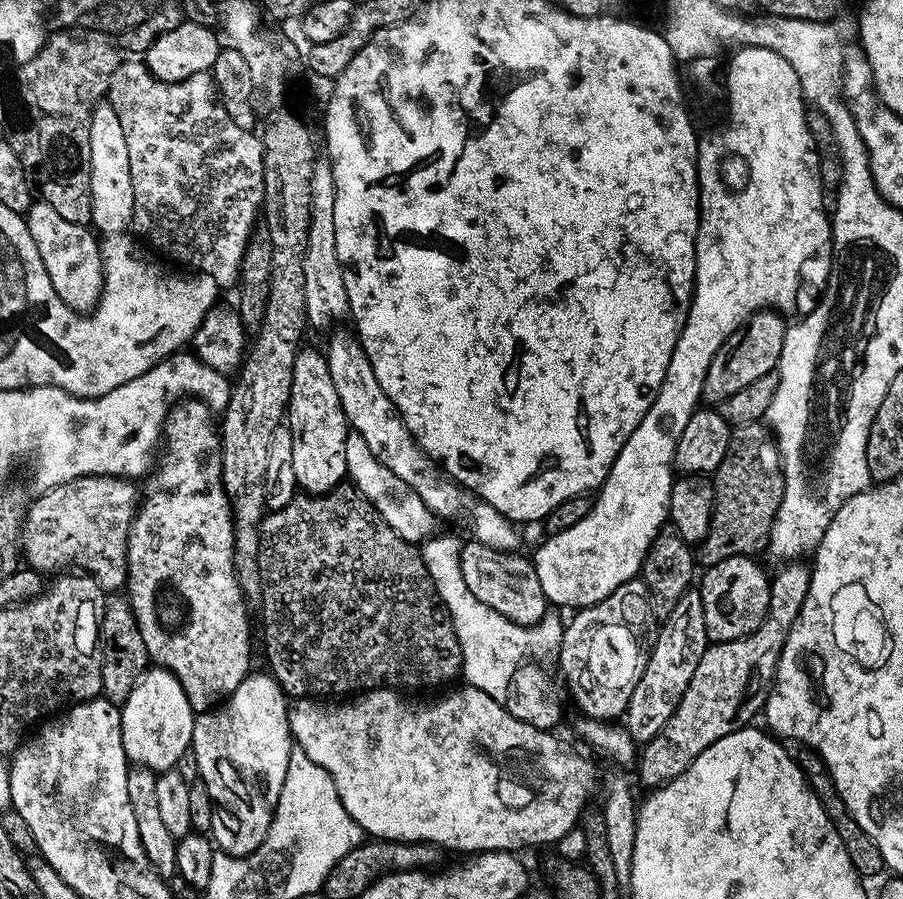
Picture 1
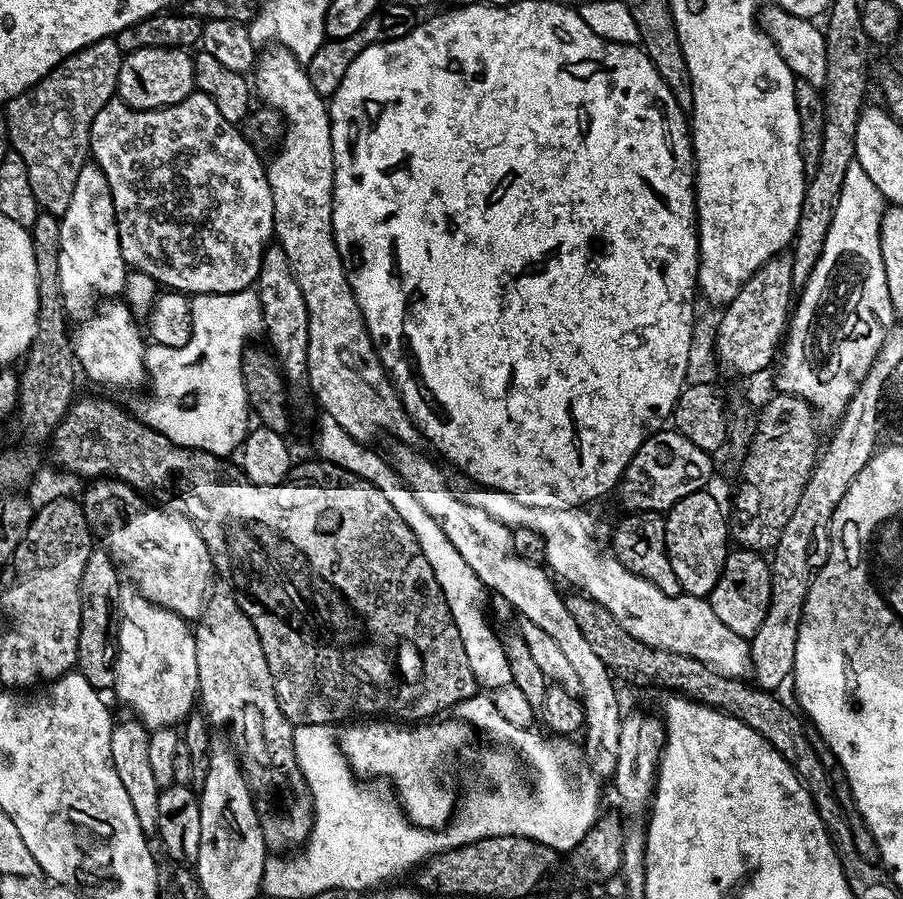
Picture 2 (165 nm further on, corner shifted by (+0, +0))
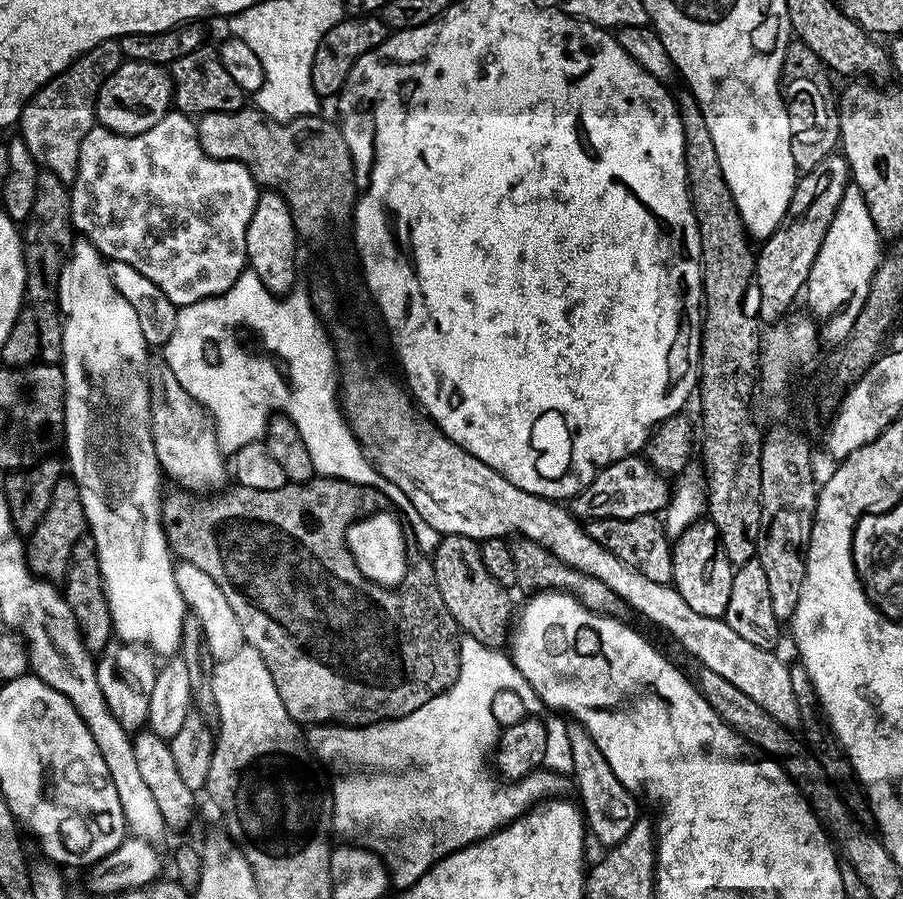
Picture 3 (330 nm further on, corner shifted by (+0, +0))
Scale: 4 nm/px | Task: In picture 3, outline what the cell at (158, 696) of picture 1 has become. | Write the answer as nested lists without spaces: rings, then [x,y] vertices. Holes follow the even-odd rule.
[[[80,238],[73,243],[62,266],[62,274],[58,278],[58,298],[60,299],[60,314],[64,329],[62,330],[62,367],[64,370],[64,397],[62,409],[64,408],[64,448],[68,451],[68,464],[72,467],[71,479],[76,481],[80,487],[80,497],[84,513],[88,519],[90,534],[96,543],[98,562],[104,579],[104,593],[110,606],[112,615],[112,631],[121,641],[129,644],[143,644],[157,657],[172,658],[180,651],[180,639],[183,634],[183,622],[186,615],[186,605],[182,594],[178,590],[176,581],[176,564],[174,557],[168,550],[166,534],[160,521],[160,480],[162,473],[158,454],[154,450],[154,438],[152,437],[152,419],[150,418],[150,394],[148,393],[148,377],[146,369],[150,363],[150,346],[142,334],[142,326],[138,322],[138,314],[134,314],[134,306],[118,294],[118,290],[112,285],[112,279],[108,273],[108,264],[105,257],[101,256],[99,250],[86,239]]]

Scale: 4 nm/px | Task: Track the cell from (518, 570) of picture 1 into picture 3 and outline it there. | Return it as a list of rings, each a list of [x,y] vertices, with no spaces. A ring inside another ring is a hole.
[[[572,722],[568,728],[568,756],[572,759],[572,776],[574,788],[580,791],[578,803],[584,813],[587,831],[597,840],[604,844],[605,849],[613,848],[634,826],[638,818],[636,812],[637,797],[627,788],[618,782],[618,774],[610,770],[610,762],[606,762],[606,757],[602,755],[602,750],[590,738],[590,734],[581,724]]]

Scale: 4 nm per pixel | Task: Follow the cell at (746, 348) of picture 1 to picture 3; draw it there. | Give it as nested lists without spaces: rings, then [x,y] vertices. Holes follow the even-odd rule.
[[[840,154],[822,158],[814,170],[803,173],[797,179],[782,222],[778,222],[774,234],[770,234],[756,252],[754,284],[757,289],[760,287],[761,321],[772,322],[783,317],[789,311],[787,308],[795,302],[796,295],[799,292],[801,295],[814,266],[814,258],[822,255],[826,230],[830,230],[830,222],[834,222],[838,206],[845,203],[844,191],[847,188],[850,188],[848,162]]]

